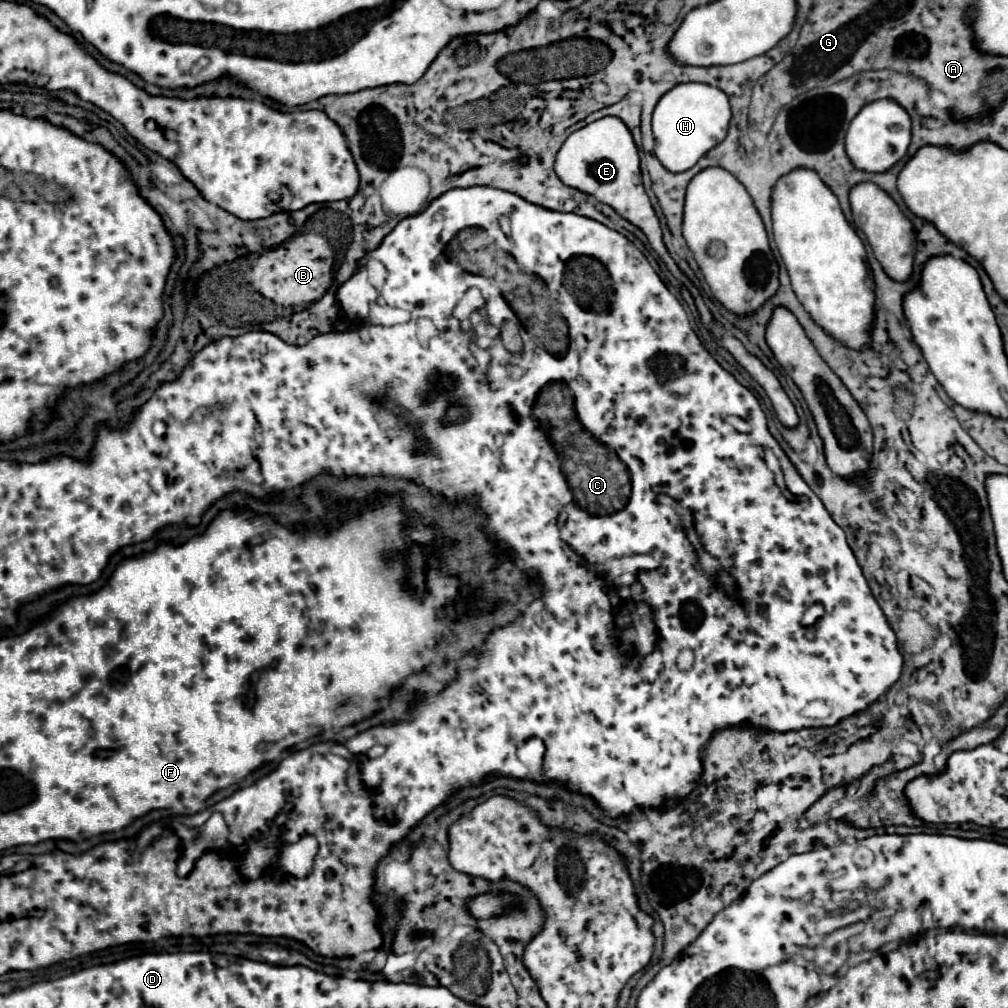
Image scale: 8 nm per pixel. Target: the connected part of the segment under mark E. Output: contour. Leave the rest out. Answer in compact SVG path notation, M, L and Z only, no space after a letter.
M603 117L603 119L597 119L597 121L589 123L589 125L585 125L579 131L573 131L567 137L567 141L563 143L563 147L559 149L559 153L557 153L555 173L559 175L559 179L565 185L593 195L597 201L613 207L621 217L625 217L627 221L637 225L647 235L651 247L663 259L667 269L677 279L687 279L679 271L679 267L675 265L675 261L671 259L671 255L667 253L667 249L663 245L659 219L657 219L657 215L655 215L655 211L653 211L653 207L649 203L649 197L647 197L647 193L643 189L643 183L641 183L639 153L637 153L635 141L633 141L627 125L621 119Z

